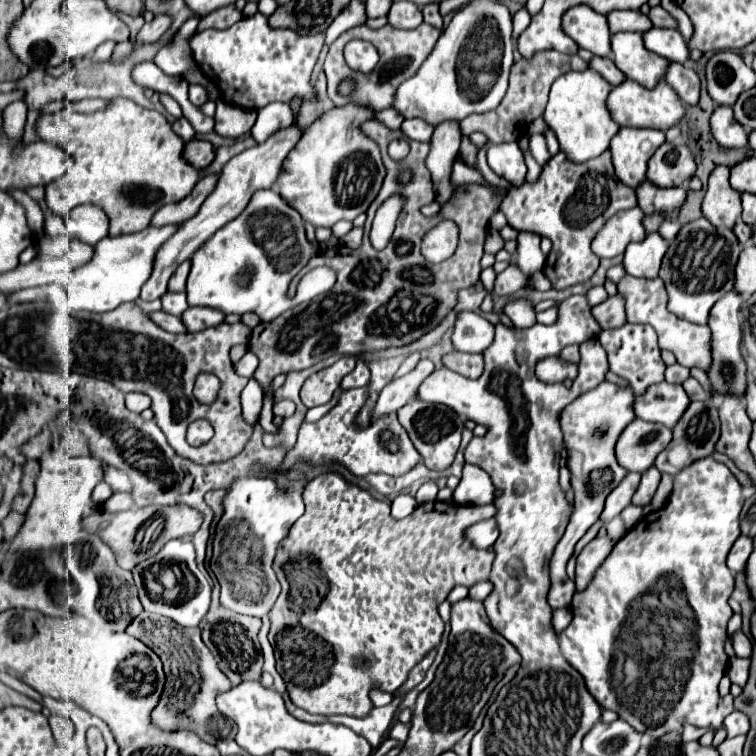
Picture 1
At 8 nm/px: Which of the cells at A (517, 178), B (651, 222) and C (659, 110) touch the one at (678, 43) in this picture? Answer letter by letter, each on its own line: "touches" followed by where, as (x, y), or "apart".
A: apart
B: apart
C: apart

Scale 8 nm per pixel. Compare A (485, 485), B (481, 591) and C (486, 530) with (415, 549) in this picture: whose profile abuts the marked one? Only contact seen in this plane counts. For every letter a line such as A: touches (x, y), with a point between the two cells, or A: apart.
A: touches (470, 504)
B: touches (478, 581)
C: touches (470, 541)

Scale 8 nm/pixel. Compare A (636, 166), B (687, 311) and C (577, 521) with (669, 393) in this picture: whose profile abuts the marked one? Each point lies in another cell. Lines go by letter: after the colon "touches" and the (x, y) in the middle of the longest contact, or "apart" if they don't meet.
A: apart
B: apart
C: touches (633, 407)

